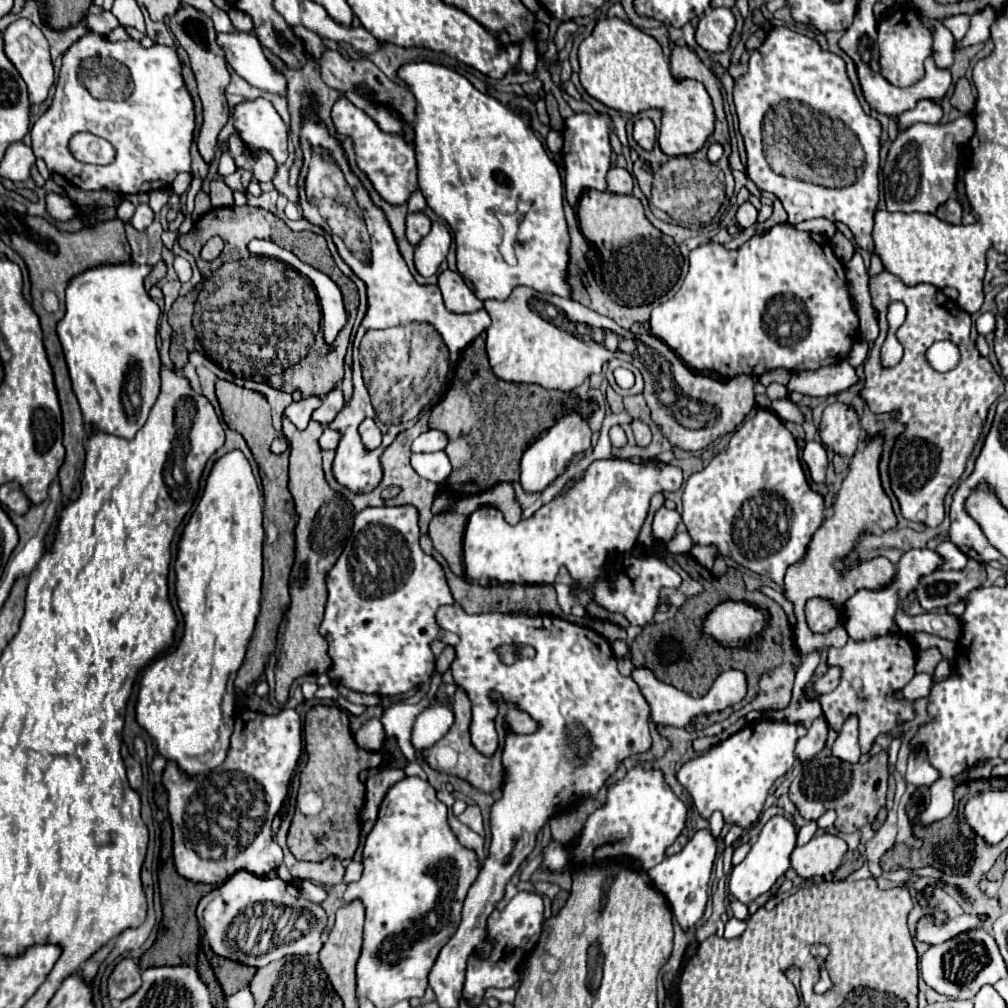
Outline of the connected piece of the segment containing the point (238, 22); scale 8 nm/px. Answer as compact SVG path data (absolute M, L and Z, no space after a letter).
M231 9L229 17L231 17L237 31L253 31L253 19L247 13L243 13L239 9Z

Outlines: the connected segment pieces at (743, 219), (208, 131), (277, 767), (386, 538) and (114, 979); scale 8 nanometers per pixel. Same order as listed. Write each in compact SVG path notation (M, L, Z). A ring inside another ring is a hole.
M749 201L743 203L743 205L739 207L739 211L737 211L737 223L739 223L743 229L747 229L747 227L751 227L755 221L757 221L757 209L755 209Z
M181 5L181 9L171 17L169 27L175 33L179 45L187 51L187 55L191 59L191 69L197 77L199 99L203 103L203 125L201 125L197 145L199 145L199 151L201 151L203 159L207 163L211 163L215 159L217 135L229 119L229 107L225 103L225 87L229 85L229 71L227 71L227 63L225 63L225 53L217 45L217 39L215 39L217 35L215 35L215 29L213 29L213 21L205 13L197 11L191 5Z
M283 709L279 715L241 711L235 719L229 757L207 775L187 779L175 763L167 763L163 785L169 795L169 815L173 823L173 857L177 873L195 883L223 883L237 871L249 871L265 877L283 863L283 851L271 837L271 823L283 805L289 779L303 751L302 721L295 709Z
M369 507L363 509L361 513L357 513L355 523L353 523L353 551L351 555L341 555L337 559L337 563L333 565L333 569L327 575L327 589L329 589L329 599L327 599L327 609L325 609L325 619L321 623L319 633L329 641L329 651L327 655L331 657L333 665L329 669L329 681L331 683L341 683L347 689L353 691L361 691L361 693L375 693L375 695L403 695L423 683L429 681L433 669L435 669L435 655L431 651L431 641L437 637L439 627L435 623L435 613L441 605L449 605L453 603L453 595L451 589L447 585L445 579L445 571L441 567L441 563L427 555L421 547L419 547L419 525L417 525L417 509L413 507Z
M123 959L109 975L107 991L111 1001L123 1001L141 987L141 971L133 959Z

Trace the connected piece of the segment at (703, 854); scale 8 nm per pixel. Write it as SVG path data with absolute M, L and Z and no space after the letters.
M697 831L693 839L675 855L665 857L659 865L647 871L651 885L665 897L671 913L683 931L689 931L699 923L707 905L707 883L715 861L715 839L709 831Z

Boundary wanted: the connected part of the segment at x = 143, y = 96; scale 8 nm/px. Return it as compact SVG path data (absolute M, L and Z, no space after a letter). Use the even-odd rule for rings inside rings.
M85 33L77 41L69 45L69 49L63 53L63 65L61 65L59 79L56 83L55 94L51 107L41 115L41 119L31 129L33 139L33 153L41 157L47 163L47 169L53 173L63 175L69 183L77 185L79 189L87 191L99 191L107 189L121 195L133 195L133 193L149 193L153 189L169 189L173 179L179 173L191 173L191 155L189 145L193 141L193 129L195 129L195 109L193 99L187 91L187 85L181 75L181 63L177 59L177 53L173 47L167 45L155 45L151 49L141 47L139 41L107 41L103 35L97 33ZM95 57L111 57L125 65L133 79L133 91L123 101L111 101L111 99L95 99L79 79L81 65L95 65ZM79 131L89 131L93 135L105 137L115 147L115 159L109 165L89 165L77 161L69 151L69 139L71 135Z

